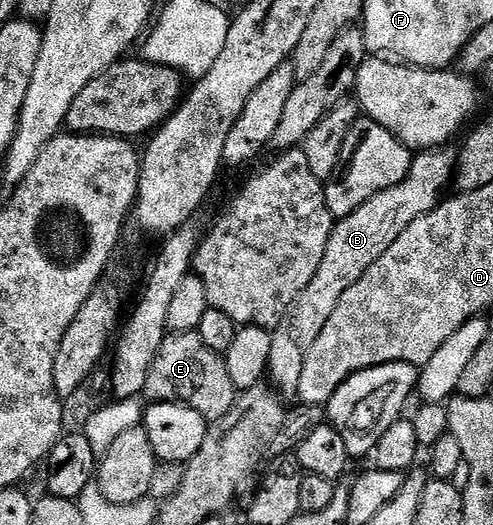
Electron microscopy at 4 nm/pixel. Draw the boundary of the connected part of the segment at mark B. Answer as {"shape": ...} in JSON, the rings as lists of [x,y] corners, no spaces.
{"shape":[[[430,149],[420,152],[410,162],[409,172],[398,183],[375,193],[352,213],[334,222],[315,275],[271,331],[267,375],[269,379],[273,378],[272,386],[282,396],[296,396],[305,354],[311,349],[315,337],[319,337],[323,325],[327,325],[327,317],[335,313],[339,297],[343,297],[343,293],[347,293],[347,289],[355,285],[359,277],[363,277],[365,270],[397,240],[399,233],[403,233],[411,221],[437,208],[446,194],[445,185],[448,181],[450,184],[454,173],[455,155],[452,150]]]}

